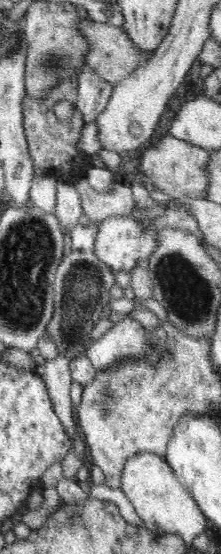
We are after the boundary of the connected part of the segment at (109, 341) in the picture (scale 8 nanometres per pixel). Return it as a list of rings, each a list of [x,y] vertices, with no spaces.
[[[125,316],[123,322],[95,338],[95,344],[87,350],[95,368],[104,367],[123,354],[143,353],[140,323]]]

